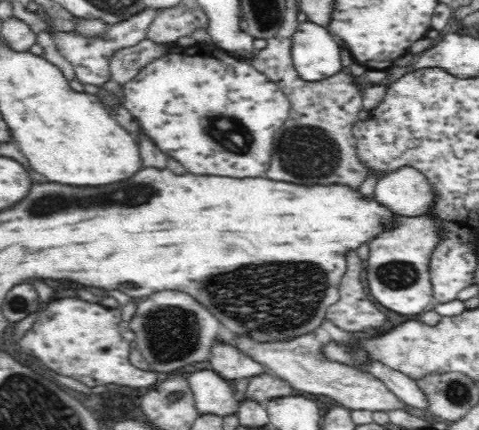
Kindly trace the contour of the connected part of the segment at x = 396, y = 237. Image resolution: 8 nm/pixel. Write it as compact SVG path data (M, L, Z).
M413 217L403 221L403 229L395 229L395 233L387 233L387 237L379 237L375 245L369 245L367 283L373 299L401 315L419 315L427 311L427 305L435 301L429 281L429 261L440 240L442 237L439 237L433 219Z

